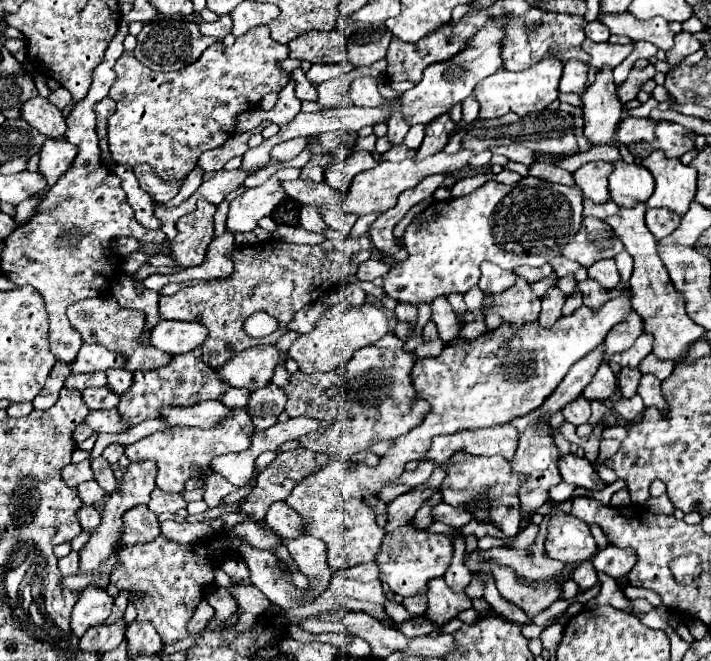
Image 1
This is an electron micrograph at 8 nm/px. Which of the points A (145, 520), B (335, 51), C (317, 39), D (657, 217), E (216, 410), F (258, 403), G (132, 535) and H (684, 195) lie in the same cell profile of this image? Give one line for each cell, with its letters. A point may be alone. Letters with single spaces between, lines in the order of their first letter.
A G
B C
D
E
F
H

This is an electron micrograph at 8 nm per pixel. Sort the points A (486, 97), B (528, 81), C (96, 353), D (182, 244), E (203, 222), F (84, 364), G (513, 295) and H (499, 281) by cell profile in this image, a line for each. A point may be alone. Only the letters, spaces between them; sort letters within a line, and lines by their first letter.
A B
C F
D E
G
H

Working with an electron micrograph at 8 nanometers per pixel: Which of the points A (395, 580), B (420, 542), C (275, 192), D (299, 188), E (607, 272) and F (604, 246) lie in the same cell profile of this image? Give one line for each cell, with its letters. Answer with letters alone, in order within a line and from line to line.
A B
C
D
E
F

